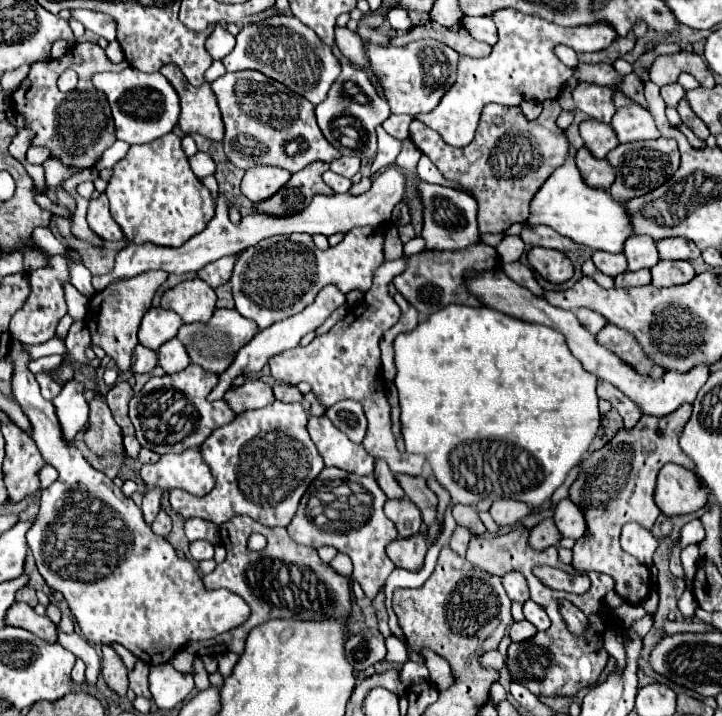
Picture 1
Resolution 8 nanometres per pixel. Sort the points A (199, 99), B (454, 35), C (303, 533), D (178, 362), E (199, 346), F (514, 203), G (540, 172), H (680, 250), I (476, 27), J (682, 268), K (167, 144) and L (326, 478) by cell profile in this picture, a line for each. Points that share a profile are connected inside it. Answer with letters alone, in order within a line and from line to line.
A
B
C L
D
E
F G
H
I
J
K

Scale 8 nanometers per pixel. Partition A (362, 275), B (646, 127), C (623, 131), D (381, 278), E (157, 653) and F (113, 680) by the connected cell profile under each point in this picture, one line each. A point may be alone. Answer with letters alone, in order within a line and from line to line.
A
B C
D
E
F

